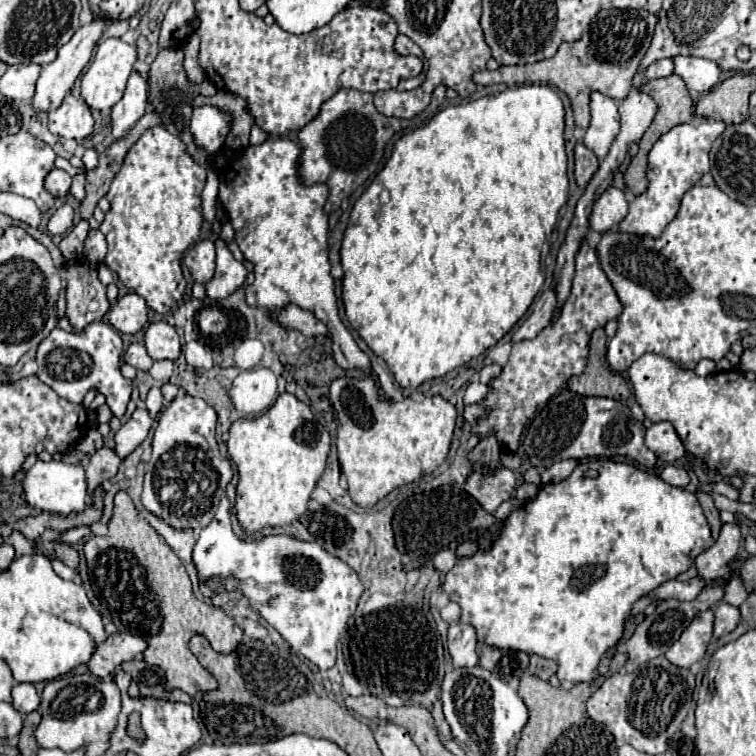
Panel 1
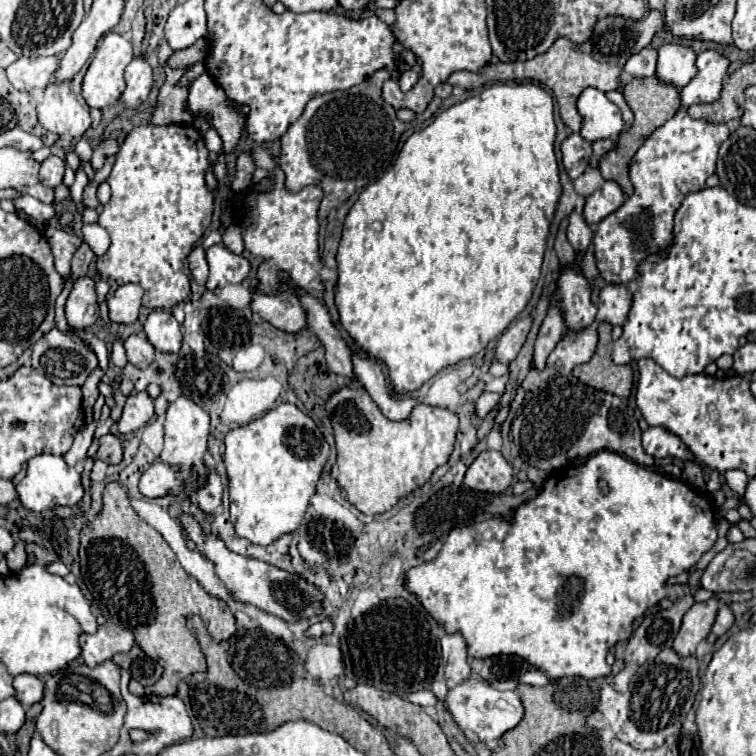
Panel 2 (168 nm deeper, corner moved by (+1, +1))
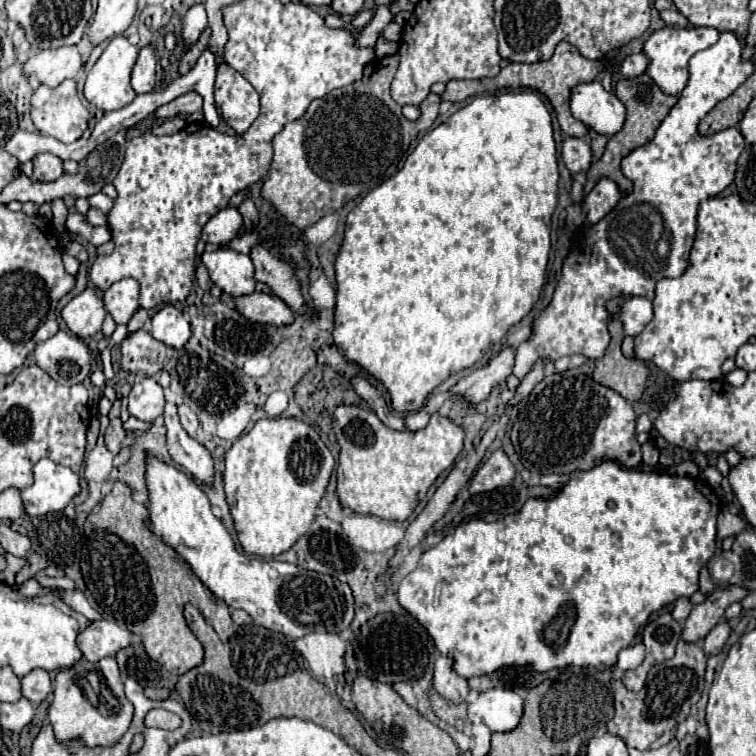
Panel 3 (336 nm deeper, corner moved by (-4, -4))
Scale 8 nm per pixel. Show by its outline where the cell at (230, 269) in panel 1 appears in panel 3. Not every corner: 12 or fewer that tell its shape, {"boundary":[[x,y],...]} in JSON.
{"boundary":[[231,249],[203,253],[211,281],[231,297],[253,293],[253,261]]}

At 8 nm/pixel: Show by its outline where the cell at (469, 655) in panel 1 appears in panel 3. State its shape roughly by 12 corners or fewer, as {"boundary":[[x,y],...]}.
{"boundary":[[451,657],[435,661],[433,687],[441,697],[461,703],[469,683],[453,669]]}

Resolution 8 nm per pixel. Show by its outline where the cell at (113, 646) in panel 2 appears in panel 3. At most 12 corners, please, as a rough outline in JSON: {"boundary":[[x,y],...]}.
{"boundary":[[93,621],[77,635],[91,663],[115,657],[133,635],[113,621]]}

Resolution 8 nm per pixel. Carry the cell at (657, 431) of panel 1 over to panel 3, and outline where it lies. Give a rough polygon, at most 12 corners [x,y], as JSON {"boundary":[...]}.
{"boundary":[[653,441],[643,443],[643,463],[657,465],[659,451]]}

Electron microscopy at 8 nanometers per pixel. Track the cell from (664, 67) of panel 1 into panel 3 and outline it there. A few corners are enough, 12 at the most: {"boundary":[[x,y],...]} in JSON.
{"boundary":[[639,53],[625,57],[619,71],[639,77],[647,71],[649,59]]}

